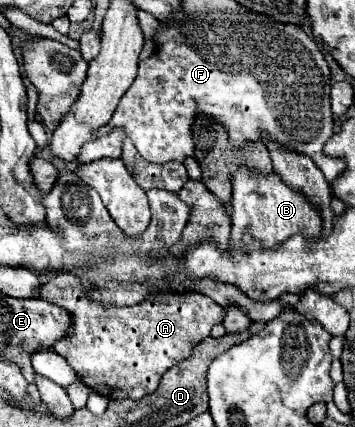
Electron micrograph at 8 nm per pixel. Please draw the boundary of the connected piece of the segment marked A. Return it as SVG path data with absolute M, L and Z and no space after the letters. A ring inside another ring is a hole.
M72 274L52 276L50 282L40 288L40 298L66 308L72 316L70 334L64 336L64 340L60 340L54 350L66 358L66 362L76 370L78 378L86 386L110 400L140 400L146 394L152 394L158 388L162 374L184 360L184 356L190 356L192 348L210 334L214 324L222 324L226 316L226 310L220 304L200 292L188 292L188 296L156 296L156 300L148 300L148 304L136 306L102 306L84 296L84 288L76 284L76 278Z

